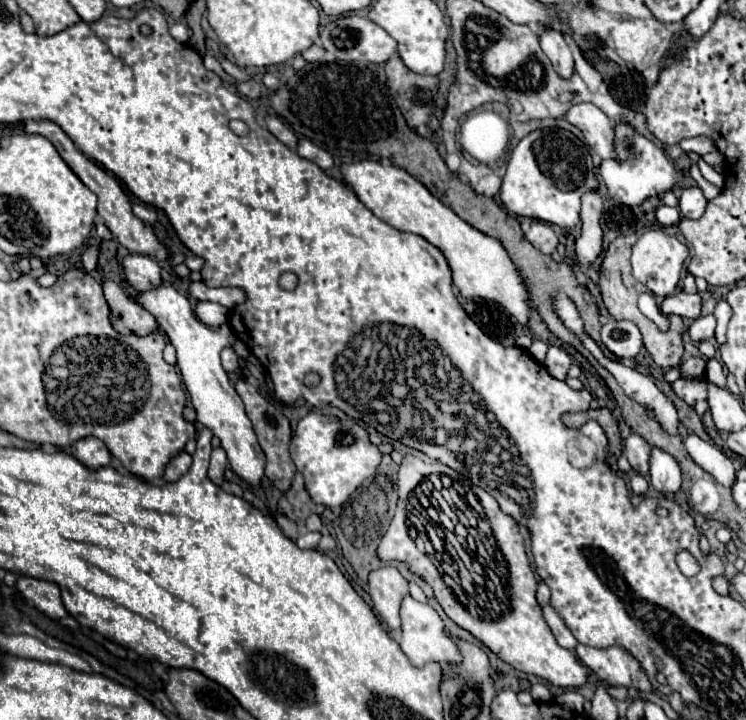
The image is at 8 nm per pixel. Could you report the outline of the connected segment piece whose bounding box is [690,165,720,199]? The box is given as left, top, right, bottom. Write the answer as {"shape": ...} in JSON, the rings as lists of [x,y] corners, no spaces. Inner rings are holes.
{"shape":[[[692,165],[692,167],[690,167],[690,175],[692,175],[692,179],[698,183],[698,187],[702,189],[702,193],[704,193],[704,197],[706,197],[706,199],[714,199],[714,197],[720,193],[720,189],[718,189],[718,187],[714,187],[712,183],[708,183],[708,181],[700,175],[698,165]]]}

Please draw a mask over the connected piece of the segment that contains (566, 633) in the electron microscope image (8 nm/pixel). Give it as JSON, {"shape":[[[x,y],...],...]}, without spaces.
{"shape":[[[546,605],[542,611],[544,611],[544,619],[546,619],[548,627],[552,629],[552,633],[554,633],[554,637],[556,637],[558,645],[572,651],[572,649],[578,645],[578,639],[570,633],[570,629],[568,629],[568,627],[564,625],[564,621],[554,613],[554,609],[552,609],[550,605]]]}

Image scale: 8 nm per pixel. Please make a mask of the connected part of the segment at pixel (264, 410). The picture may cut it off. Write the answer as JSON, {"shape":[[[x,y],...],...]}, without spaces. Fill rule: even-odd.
{"shape":[[[238,381],[236,383],[236,393],[240,395],[240,399],[244,401],[246,405],[246,413],[254,425],[254,431],[258,435],[258,443],[260,447],[264,449],[266,453],[266,477],[276,485],[276,489],[280,493],[286,493],[290,487],[292,487],[292,479],[296,475],[296,465],[290,457],[290,451],[288,451],[288,445],[290,445],[290,439],[292,439],[292,429],[290,429],[290,421],[284,417],[282,409],[268,403],[258,391],[256,387],[252,387],[250,383],[246,381]]]}

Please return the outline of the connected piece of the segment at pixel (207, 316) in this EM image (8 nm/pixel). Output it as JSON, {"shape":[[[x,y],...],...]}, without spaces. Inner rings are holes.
{"shape":[[[200,301],[194,311],[196,311],[196,317],[208,327],[220,327],[222,323],[228,321],[228,309],[218,305],[218,303]]]}

